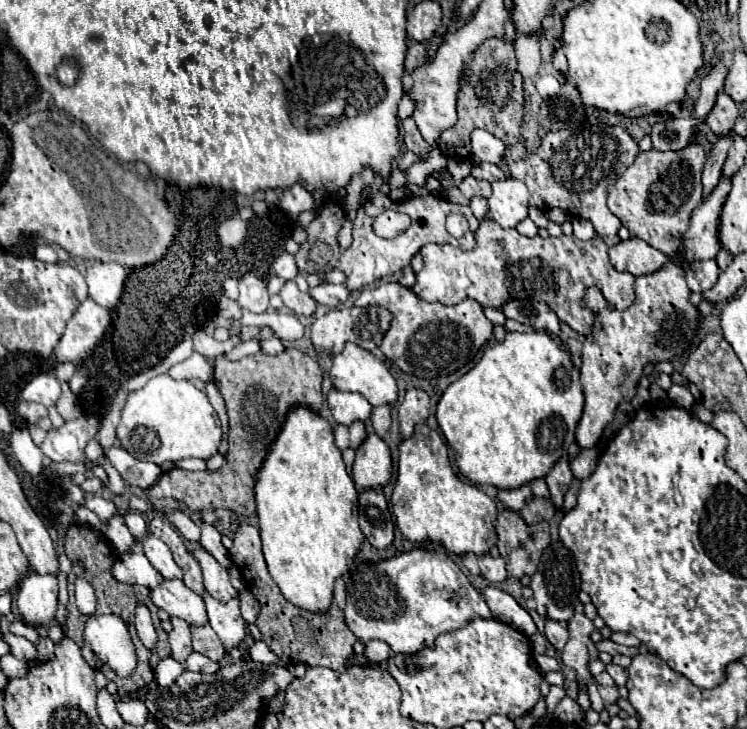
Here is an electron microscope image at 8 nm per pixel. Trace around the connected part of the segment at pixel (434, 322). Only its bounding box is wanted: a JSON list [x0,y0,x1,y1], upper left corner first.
[356,283,494,379]

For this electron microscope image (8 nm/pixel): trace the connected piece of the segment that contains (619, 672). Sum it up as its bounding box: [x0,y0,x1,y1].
[606,663,628,687]

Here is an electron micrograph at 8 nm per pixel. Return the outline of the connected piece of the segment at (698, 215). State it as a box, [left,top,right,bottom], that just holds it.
[682,179,730,263]

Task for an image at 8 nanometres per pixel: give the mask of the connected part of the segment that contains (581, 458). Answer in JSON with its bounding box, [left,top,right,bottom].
[572,447,600,479]

